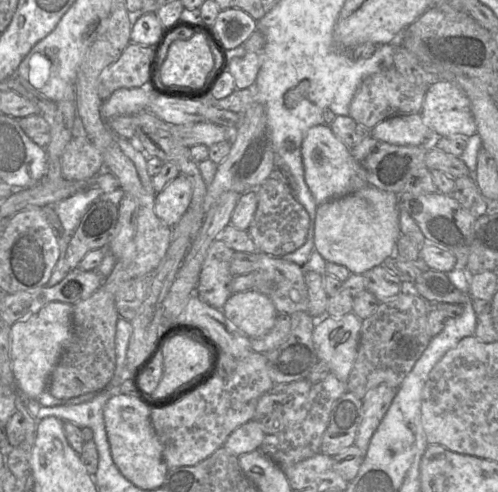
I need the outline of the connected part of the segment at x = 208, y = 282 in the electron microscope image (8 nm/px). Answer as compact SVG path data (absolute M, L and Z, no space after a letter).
M215 239L207 250L202 265L196 295L206 304L222 309L232 295L230 262L234 251L221 239Z

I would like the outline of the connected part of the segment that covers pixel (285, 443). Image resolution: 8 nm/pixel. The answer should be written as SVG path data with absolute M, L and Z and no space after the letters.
M333 373L317 383L304 378L289 383L277 383L258 400L254 420L261 423L266 436L259 449L283 470L320 452L322 436L327 428L333 403L347 392L347 382L340 381Z

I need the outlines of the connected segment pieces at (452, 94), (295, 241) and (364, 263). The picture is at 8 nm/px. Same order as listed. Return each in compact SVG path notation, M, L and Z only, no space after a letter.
M450 81L430 84L420 114L435 136L469 137L477 133L468 97Z
M268 178L255 191L258 204L247 232L258 250L272 257L282 257L303 246L308 235L310 217L295 198L288 183L277 178Z
M370 184L364 188L318 206L314 228L314 247L327 262L345 266L351 273L363 274L394 255L401 236L399 194L378 189Z

